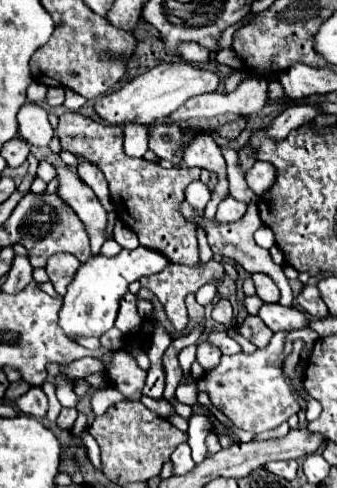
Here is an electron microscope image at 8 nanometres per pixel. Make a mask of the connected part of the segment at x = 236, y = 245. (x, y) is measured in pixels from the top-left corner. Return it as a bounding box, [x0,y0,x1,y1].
[181,201,293,307]

